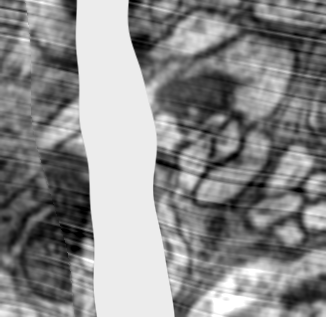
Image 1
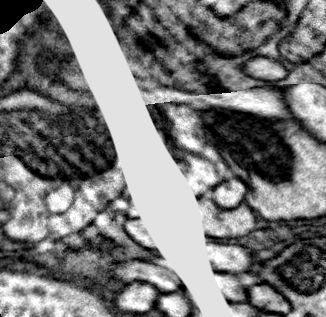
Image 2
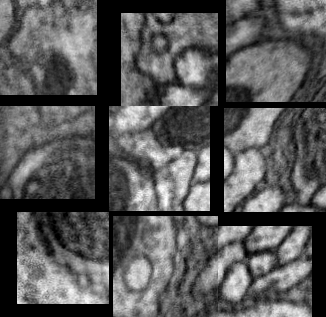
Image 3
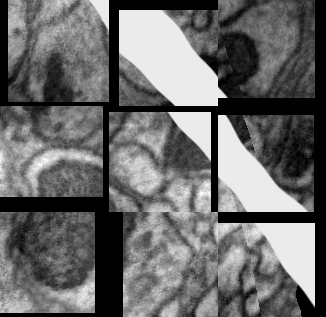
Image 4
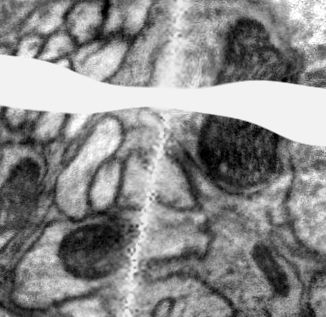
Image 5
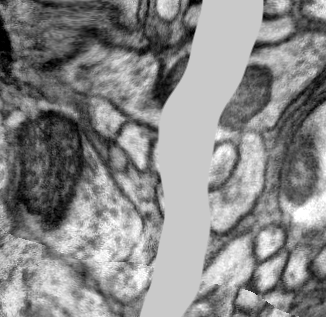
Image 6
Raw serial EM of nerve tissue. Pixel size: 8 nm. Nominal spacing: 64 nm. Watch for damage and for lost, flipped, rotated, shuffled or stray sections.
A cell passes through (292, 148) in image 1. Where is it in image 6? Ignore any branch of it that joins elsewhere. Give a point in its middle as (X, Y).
(235, 266)

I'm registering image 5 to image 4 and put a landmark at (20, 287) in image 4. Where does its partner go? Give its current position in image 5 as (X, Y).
(289, 23)

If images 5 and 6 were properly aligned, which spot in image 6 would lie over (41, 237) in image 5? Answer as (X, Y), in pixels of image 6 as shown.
(280, 111)

